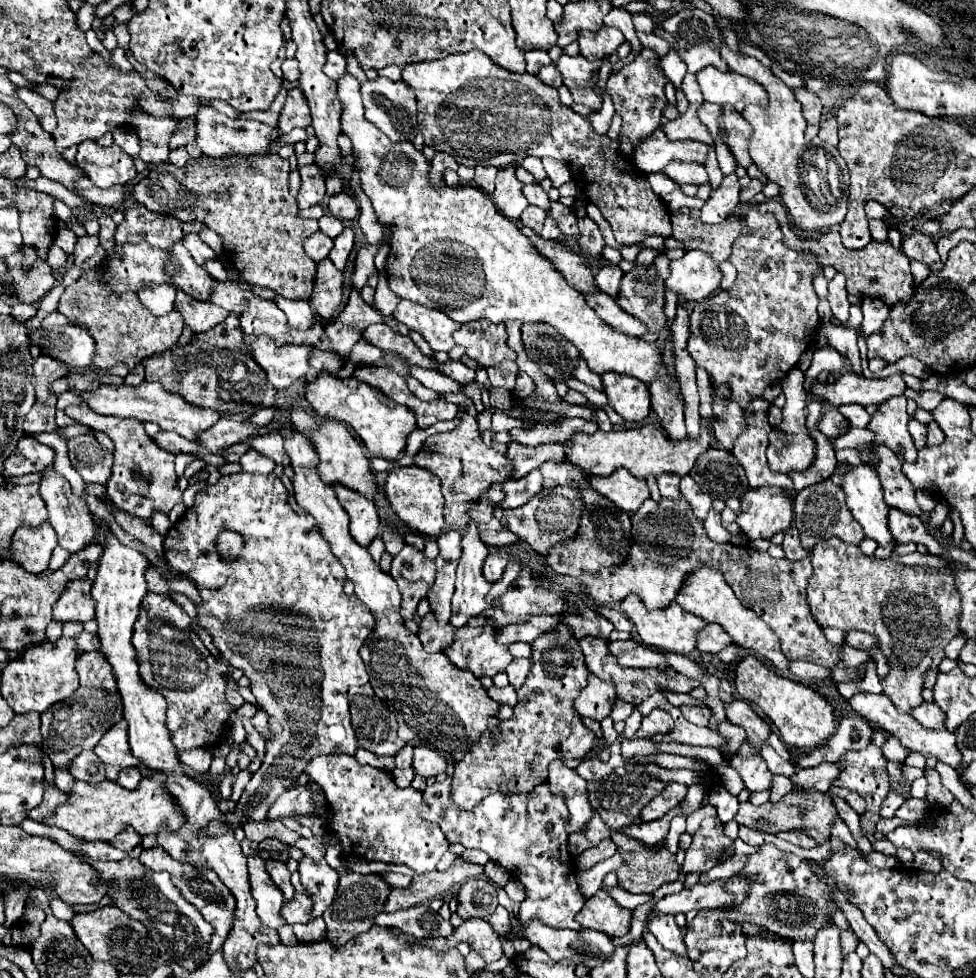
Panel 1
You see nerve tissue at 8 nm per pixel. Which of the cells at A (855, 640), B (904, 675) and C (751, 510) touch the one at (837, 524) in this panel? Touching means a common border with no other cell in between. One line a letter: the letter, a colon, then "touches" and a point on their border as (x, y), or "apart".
A: apart
B: touches (837, 537)
C: touches (793, 512)

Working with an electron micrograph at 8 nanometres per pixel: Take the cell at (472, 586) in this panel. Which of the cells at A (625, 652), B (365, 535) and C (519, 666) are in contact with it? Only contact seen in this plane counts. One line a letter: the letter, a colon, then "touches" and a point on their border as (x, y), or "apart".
A: apart
B: apart
C: apart

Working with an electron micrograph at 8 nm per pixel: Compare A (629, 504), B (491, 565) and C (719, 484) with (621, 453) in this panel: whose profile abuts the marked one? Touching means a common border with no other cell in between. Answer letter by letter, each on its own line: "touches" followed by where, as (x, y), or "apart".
A: touches (616, 469)
B: apart
C: touches (696, 459)

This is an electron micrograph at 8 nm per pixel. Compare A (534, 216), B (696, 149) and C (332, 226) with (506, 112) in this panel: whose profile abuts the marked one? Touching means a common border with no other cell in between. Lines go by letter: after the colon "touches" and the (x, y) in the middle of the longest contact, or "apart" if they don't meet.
A: apart
B: touches (635, 166)
C: apart

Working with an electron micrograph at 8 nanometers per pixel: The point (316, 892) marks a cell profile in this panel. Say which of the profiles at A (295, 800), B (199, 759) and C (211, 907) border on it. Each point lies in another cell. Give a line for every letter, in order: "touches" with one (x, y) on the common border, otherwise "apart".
A: apart
B: apart
C: apart

